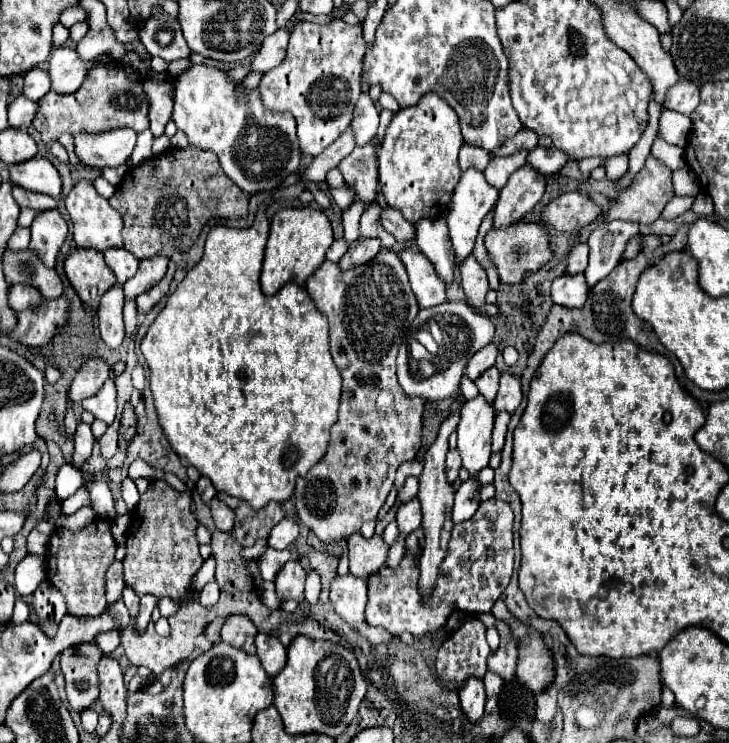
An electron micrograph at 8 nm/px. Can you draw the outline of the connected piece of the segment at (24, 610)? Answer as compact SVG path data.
M17 598L17 602L15 602L15 612L13 612L13 618L11 618L11 622L15 622L15 624L21 624L21 622L25 622L29 618L29 606L27 606L27 602L25 602L25 598Z

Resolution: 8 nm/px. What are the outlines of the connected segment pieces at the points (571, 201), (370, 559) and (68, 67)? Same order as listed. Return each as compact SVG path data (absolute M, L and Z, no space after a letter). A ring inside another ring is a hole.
M567 192L547 204L541 212L541 220L559 230L559 232L575 232L583 226L595 222L601 216L601 206L595 204L587 194Z
M351 534L351 538L347 538L347 548L349 548L349 572L365 580L385 564L389 552L389 546L379 534L373 534L369 540L359 534Z
M55 48L49 62L49 74L53 90L61 94L71 94L79 90L85 76L93 68L93 60L81 60L73 48Z

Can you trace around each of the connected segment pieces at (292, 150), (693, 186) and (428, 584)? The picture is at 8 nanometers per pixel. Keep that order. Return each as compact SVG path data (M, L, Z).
M191 66L175 80L177 102L173 122L183 130L193 146L209 148L219 156L223 172L245 192L271 192L301 168L295 118L287 112L263 110L257 88L245 90L219 68Z
M683 166L673 172L673 192L675 196L689 196L689 194L697 196L699 194L697 178L689 166Z
M459 412L451 414L443 426L440 426L437 440L433 442L433 446L427 450L424 456L424 467L419 476L419 502L421 502L421 514L423 514L423 522L421 528L425 532L425 546L421 550L421 558L419 558L419 588L425 596L429 596L433 592L435 580L437 580L437 572L439 572L439 564L443 562L443 554L447 552L447 542L451 536L451 528L453 528L453 520L451 520L451 510L453 510L453 496L455 490L451 486L451 482L447 482L445 476L445 461L447 448L449 448L449 437L456 429L457 422L459 422Z

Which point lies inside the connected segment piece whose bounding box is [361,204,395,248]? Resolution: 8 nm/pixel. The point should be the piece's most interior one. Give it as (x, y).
(370, 228)

